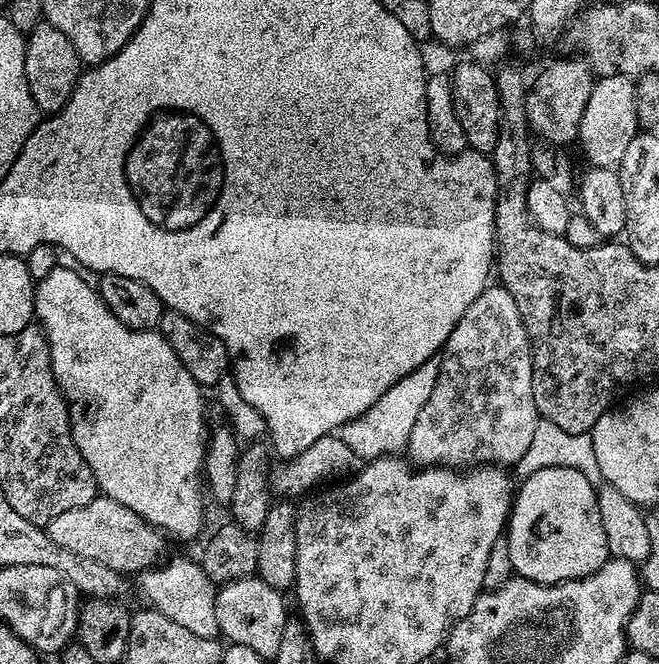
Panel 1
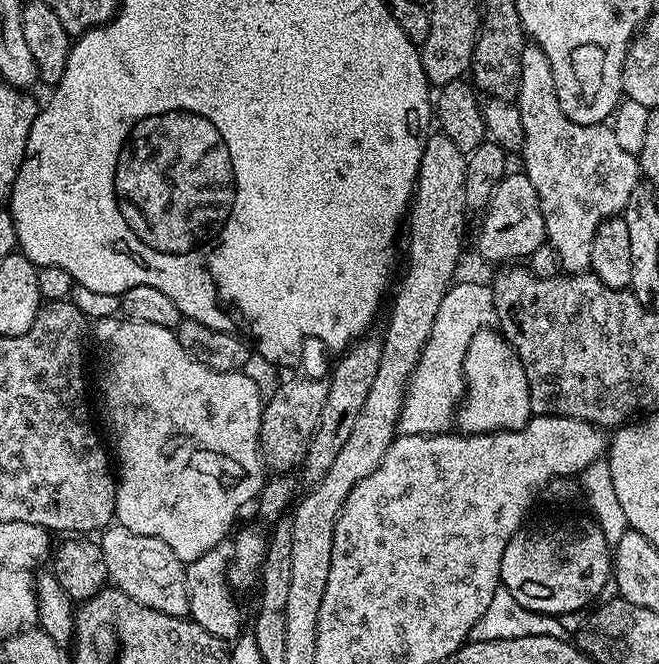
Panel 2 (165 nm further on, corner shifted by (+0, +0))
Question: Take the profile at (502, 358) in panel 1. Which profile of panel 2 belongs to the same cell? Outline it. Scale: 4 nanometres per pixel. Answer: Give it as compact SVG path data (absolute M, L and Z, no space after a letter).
M488 328L475 335L467 347L463 372L464 398L454 417L455 427L463 435L513 432L526 426L532 419L534 413L530 406L530 390L526 386L525 370L516 349L503 335Z

